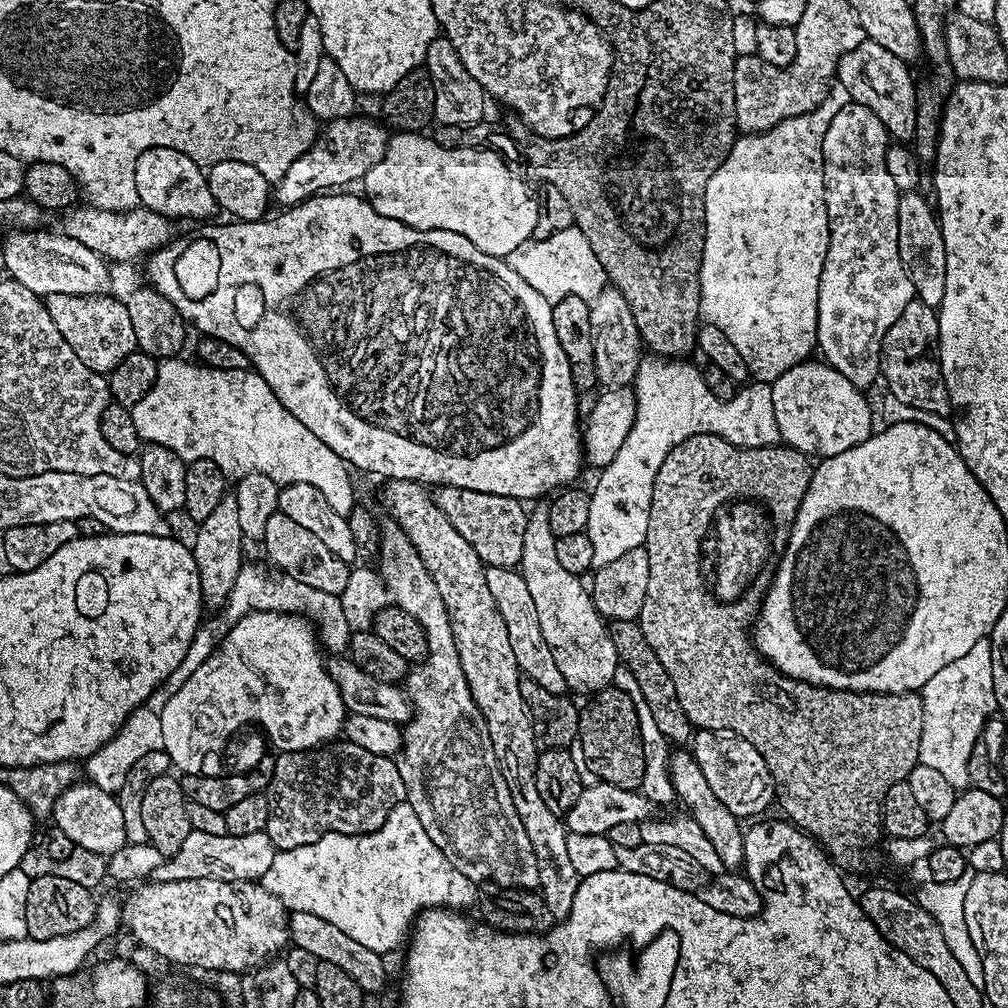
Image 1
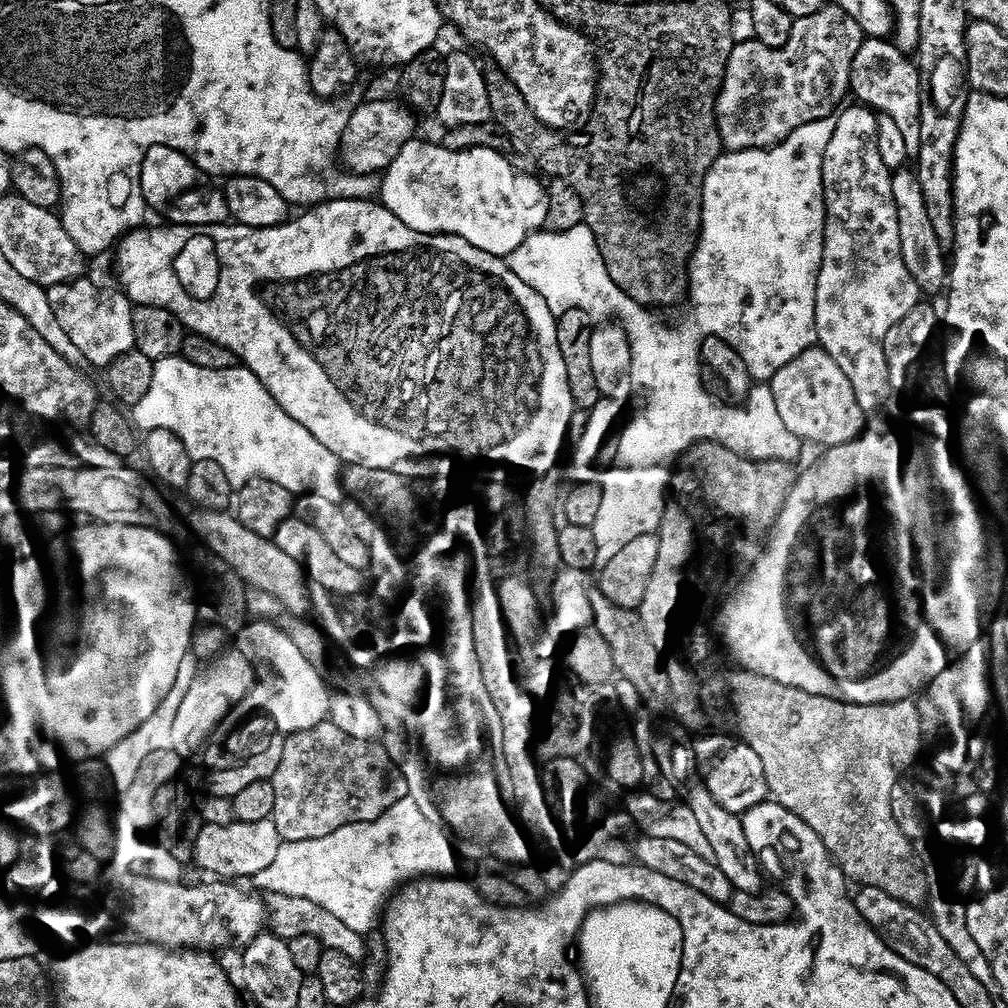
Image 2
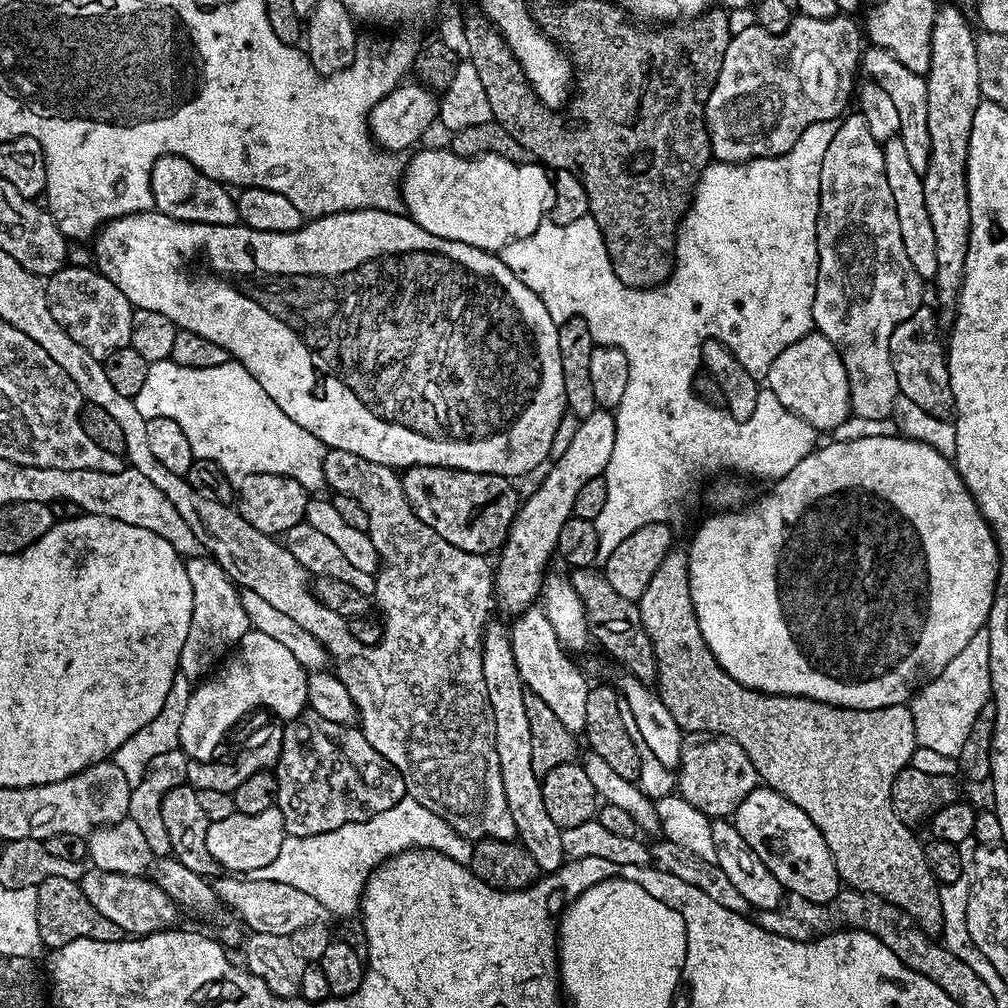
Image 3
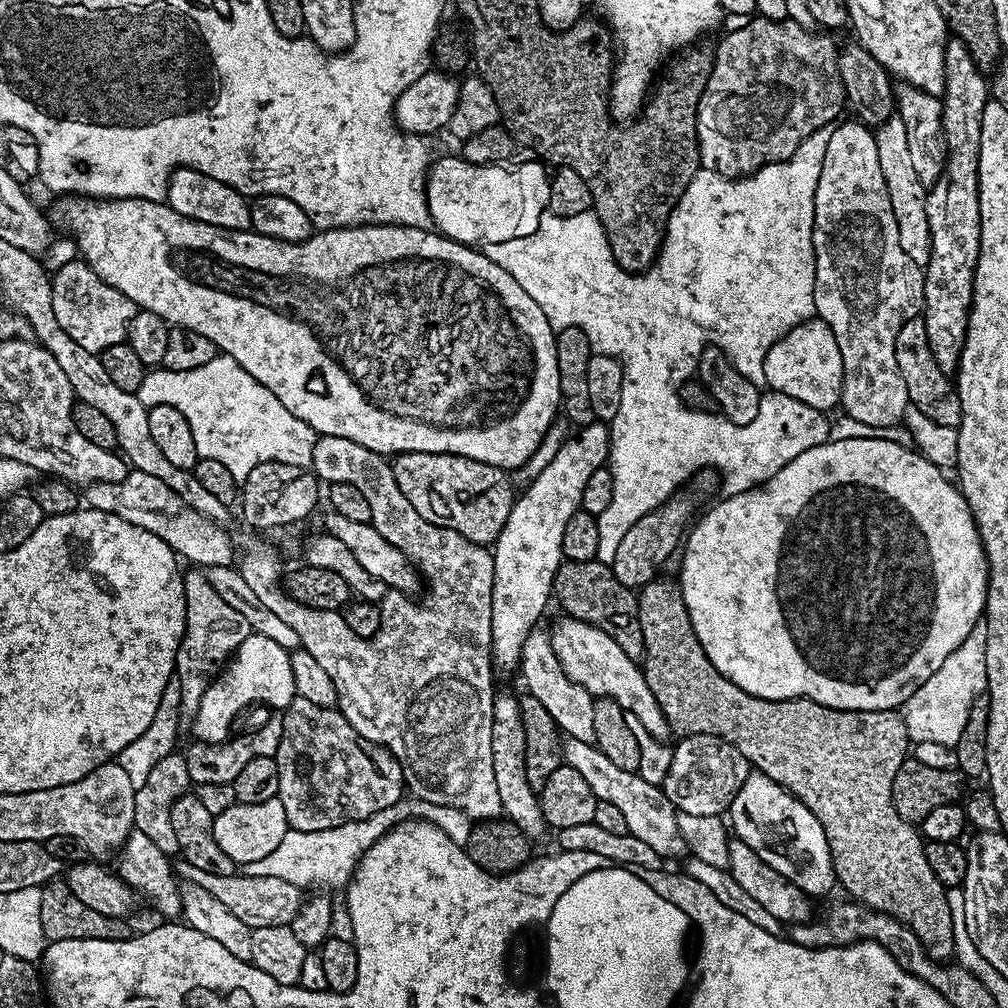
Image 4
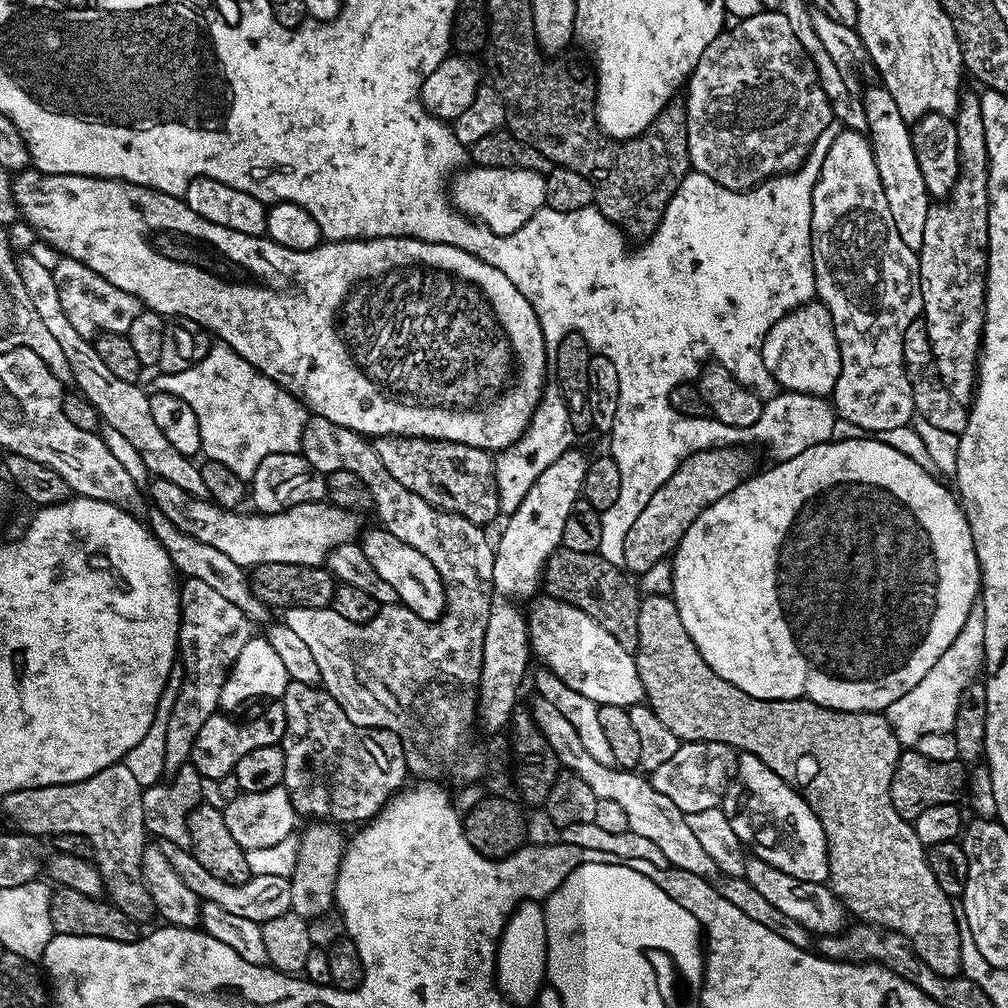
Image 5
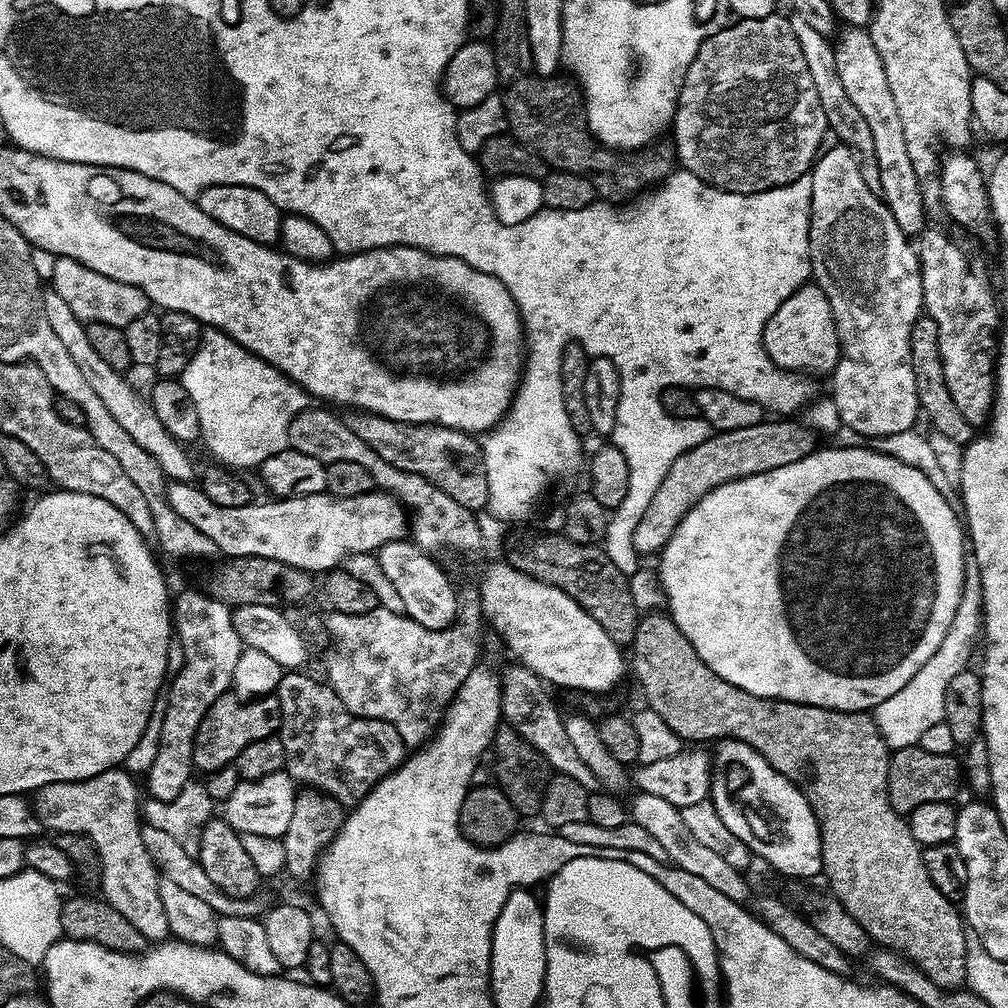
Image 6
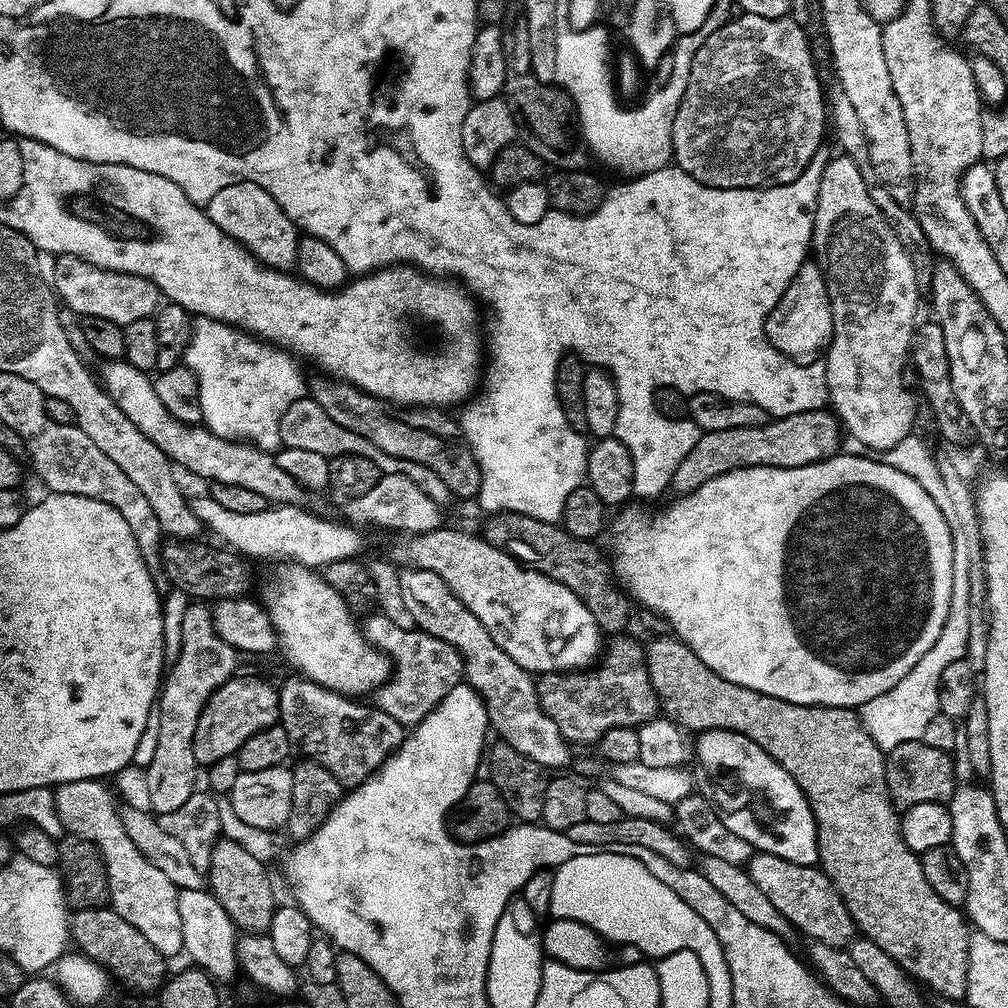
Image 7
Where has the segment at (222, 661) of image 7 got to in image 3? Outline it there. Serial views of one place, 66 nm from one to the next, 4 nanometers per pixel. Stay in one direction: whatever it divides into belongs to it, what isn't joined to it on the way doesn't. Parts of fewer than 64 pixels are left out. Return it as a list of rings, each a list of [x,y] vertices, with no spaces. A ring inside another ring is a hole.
[[[201,554],[185,559],[184,565],[190,578],[190,590],[194,590],[194,610],[190,614],[186,642],[182,642],[178,672],[189,682],[200,682],[235,649],[249,632],[250,625],[246,610],[242,610],[237,585],[233,584],[217,560],[213,560],[211,555]]]

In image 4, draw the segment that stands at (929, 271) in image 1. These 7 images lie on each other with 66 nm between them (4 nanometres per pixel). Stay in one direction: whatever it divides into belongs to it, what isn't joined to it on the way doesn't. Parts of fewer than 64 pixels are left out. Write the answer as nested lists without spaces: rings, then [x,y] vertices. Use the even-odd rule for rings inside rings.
[[[893,114],[875,129],[875,134],[882,178],[886,178],[886,190],[890,194],[894,222],[898,222],[898,242],[902,242],[902,250],[906,250],[906,255],[915,264],[923,266],[930,258],[930,222],[926,222],[928,188],[914,170],[913,149],[906,142],[906,122],[902,122],[899,114]]]

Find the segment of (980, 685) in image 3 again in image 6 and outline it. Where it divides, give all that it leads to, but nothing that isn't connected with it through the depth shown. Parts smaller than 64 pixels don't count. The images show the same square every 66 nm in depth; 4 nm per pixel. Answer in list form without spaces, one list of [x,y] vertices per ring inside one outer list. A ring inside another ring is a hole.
[[[976,566],[965,567],[962,598],[958,602],[958,610],[954,610],[954,622],[950,622],[950,630],[946,630],[946,638],[942,638],[942,646],[934,650],[930,662],[898,690],[886,702],[874,709],[876,730],[888,744],[889,749],[911,748],[919,745],[922,734],[929,726],[941,723],[946,706],[946,686],[950,686],[950,678],[954,674],[965,671],[972,660],[972,651],[976,648],[984,626],[984,591],[980,585],[980,570]]]

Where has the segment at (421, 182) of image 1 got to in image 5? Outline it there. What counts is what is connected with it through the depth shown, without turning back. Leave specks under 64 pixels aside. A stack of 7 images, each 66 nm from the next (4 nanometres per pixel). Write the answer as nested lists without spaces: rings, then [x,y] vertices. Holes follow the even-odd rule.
[[[469,167],[467,170],[460,170],[451,177],[450,199],[463,215],[485,224],[494,234],[505,236],[514,234],[534,218],[534,214],[542,207],[545,207],[544,195],[546,186],[544,176],[539,172],[522,170],[521,168],[478,168]]]

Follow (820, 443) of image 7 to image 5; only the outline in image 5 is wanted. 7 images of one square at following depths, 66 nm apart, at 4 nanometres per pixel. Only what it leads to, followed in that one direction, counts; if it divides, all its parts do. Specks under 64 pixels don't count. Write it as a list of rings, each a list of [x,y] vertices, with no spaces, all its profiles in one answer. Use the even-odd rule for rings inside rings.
[[[729,446],[698,450],[686,457],[675,468],[674,474],[670,474],[670,478],[666,478],[666,482],[658,490],[654,490],[654,498],[650,498],[646,502],[646,510],[642,510],[642,514],[638,514],[638,519],[634,521],[634,526],[630,526],[630,534],[626,534],[623,567],[629,573],[635,574],[635,572],[650,571],[659,560],[667,561],[675,553],[686,530],[690,530],[694,518],[698,518],[698,514],[702,514],[702,510],[706,510],[706,506],[718,502],[718,498],[722,498],[730,490],[734,490],[739,486],[741,480],[748,479],[753,473],[752,456],[748,452],[751,451],[744,446]]]

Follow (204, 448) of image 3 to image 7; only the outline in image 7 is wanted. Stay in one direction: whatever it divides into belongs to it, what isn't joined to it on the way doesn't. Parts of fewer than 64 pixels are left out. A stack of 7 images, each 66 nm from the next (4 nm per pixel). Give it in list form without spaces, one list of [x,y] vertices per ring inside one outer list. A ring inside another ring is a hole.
[[[201,316],[192,325],[192,337],[188,349],[184,351],[183,363],[193,372],[198,382],[198,394],[204,415],[203,427],[219,436],[246,438],[247,443],[255,444],[263,452],[275,453],[281,447],[282,414],[286,414],[286,410],[290,410],[294,402],[305,399],[306,396],[306,380],[304,384],[304,376],[296,365],[299,363],[285,349],[230,324]]]

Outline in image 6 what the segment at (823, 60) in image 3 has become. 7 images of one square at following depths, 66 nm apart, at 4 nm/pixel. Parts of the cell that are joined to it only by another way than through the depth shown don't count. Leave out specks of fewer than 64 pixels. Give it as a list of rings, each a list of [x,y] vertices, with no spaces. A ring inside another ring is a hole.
[[[773,14],[753,20],[737,19],[735,23],[733,28],[731,26],[719,28],[714,35],[706,36],[701,42],[698,54],[694,62],[690,62],[686,70],[686,78],[680,84],[680,97],[676,100],[676,118],[670,125],[670,132],[676,135],[674,151],[683,171],[692,172],[700,180],[705,180],[707,184],[712,184],[727,192],[754,194],[771,188],[780,188],[784,184],[794,182],[799,176],[809,175],[812,165],[818,159],[818,153],[822,148],[820,143],[824,140],[824,134],[826,135],[829,131],[829,126],[827,116],[822,112],[822,103],[818,100],[814,81],[810,78],[810,68],[806,66],[803,58],[802,47],[799,46],[798,38],[792,29],[792,20],[789,17]]]

